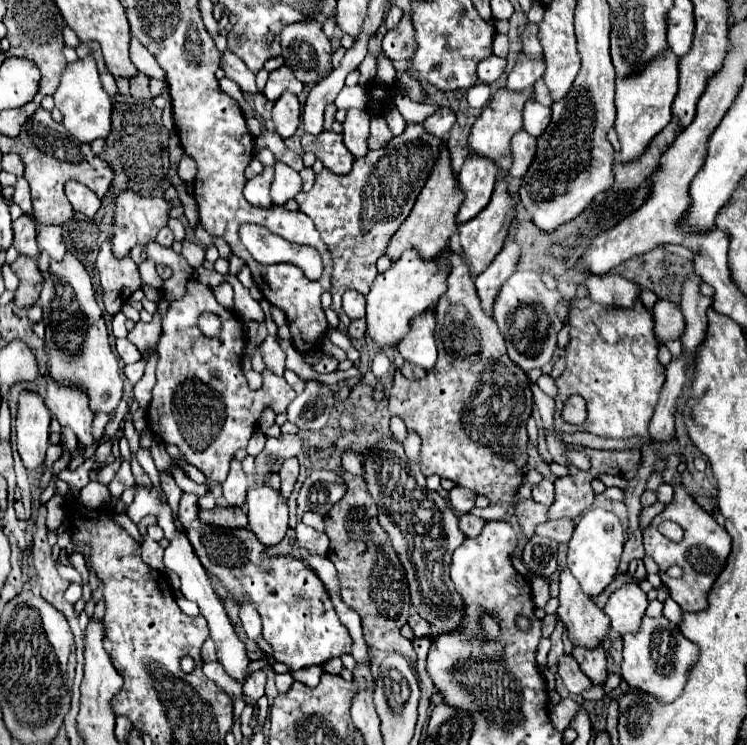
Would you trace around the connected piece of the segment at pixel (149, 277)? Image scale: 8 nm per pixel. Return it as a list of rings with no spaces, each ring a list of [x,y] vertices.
[[[147,258],[141,265],[138,266],[141,281],[144,284],[151,285],[156,290],[159,290],[161,296],[164,295],[163,280],[159,277],[156,271],[156,263]]]

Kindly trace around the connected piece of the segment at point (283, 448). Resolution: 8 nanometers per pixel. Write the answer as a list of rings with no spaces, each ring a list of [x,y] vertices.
[[[285,435],[273,439],[269,437],[265,449],[255,457],[255,473],[253,473],[253,487],[261,487],[271,473],[277,473],[281,463],[289,457],[297,457],[301,453],[303,441],[299,435]]]

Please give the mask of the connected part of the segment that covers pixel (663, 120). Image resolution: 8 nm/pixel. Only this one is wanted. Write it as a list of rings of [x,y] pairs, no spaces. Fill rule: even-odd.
[[[669,49],[663,51],[655,61],[649,61],[641,71],[617,79],[617,95],[615,95],[615,105],[617,105],[617,119],[615,119],[615,131],[619,135],[621,143],[621,161],[631,161],[639,157],[645,147],[651,143],[651,139],[665,129],[671,121],[671,105],[677,93],[677,55]]]

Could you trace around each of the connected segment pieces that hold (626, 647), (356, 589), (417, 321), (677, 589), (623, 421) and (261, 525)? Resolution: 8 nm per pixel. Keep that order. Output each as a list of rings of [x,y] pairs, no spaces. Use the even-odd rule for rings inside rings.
[[[643,617],[641,629],[635,635],[623,635],[623,663],[621,677],[629,687],[655,697],[661,703],[671,703],[685,687],[689,669],[697,663],[699,647],[681,635],[679,627],[665,617]]]
[[[343,471],[341,479],[347,485],[347,493],[325,515],[325,533],[329,537],[327,557],[337,569],[339,595],[359,613],[367,645],[387,653],[401,653],[415,665],[417,653],[413,651],[413,643],[399,633],[407,623],[407,613],[411,609],[407,577],[405,571],[401,571],[403,565],[393,551],[387,533],[377,523],[377,507],[365,489],[363,477]]]
[[[431,311],[415,315],[411,319],[409,333],[397,345],[403,359],[419,365],[423,369],[431,369],[437,359],[433,331],[435,331],[435,315]]]
[[[675,485],[675,495],[673,495],[673,501],[669,505],[665,505],[665,511],[661,511],[651,527],[645,529],[643,533],[643,539],[645,539],[645,551],[649,557],[653,557],[653,561],[659,565],[661,569],[661,581],[667,585],[669,589],[669,595],[681,605],[683,611],[705,611],[707,609],[707,593],[711,591],[715,579],[719,577],[719,573],[725,569],[727,565],[727,557],[729,557],[729,551],[731,551],[731,537],[729,533],[713,519],[713,515],[709,515],[703,507],[699,507],[695,503],[695,499],[685,491],[683,485]],[[663,519],[671,519],[675,521],[677,525],[681,525],[683,529],[683,541],[675,543],[671,539],[665,539],[665,535],[659,535],[657,531],[657,525],[663,521]],[[671,565],[679,565],[683,569],[683,575],[681,579],[671,579],[665,575],[665,571],[671,567]]]
[[[589,297],[575,301],[569,315],[571,339],[565,355],[565,371],[555,381],[555,433],[589,431],[601,437],[631,439],[641,437],[649,443],[649,421],[659,399],[659,391],[665,383],[665,367],[657,361],[659,343],[653,333],[653,317],[641,301],[631,309],[613,309],[593,303]],[[569,395],[581,395],[587,401],[589,417],[583,425],[567,425],[561,417],[563,403]]]
[[[267,483],[261,489],[249,489],[247,517],[249,529],[265,547],[275,547],[277,543],[281,543],[289,529],[287,503]]]

